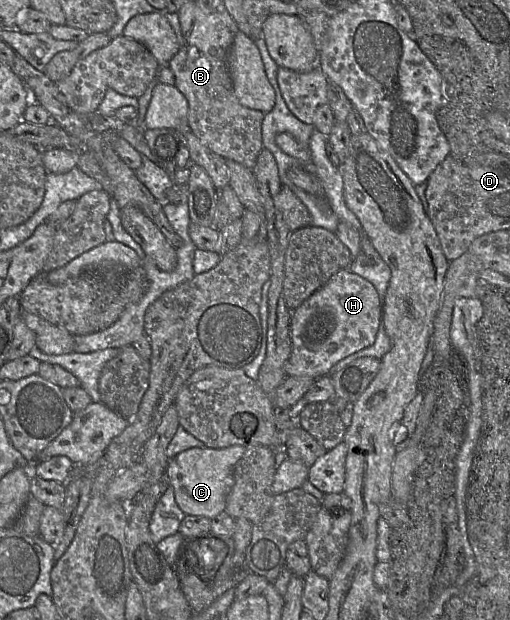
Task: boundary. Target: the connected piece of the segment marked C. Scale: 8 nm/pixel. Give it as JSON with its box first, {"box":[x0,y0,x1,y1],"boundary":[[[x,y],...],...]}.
{"box":[166,445,247,519],"boundary":[[[234,445],[227,448],[191,448],[178,453],[170,459],[166,470],[169,486],[174,491],[176,503],[186,515],[204,516],[214,519],[225,512],[227,497],[234,483],[234,471],[238,461],[242,458],[247,448]]]}

